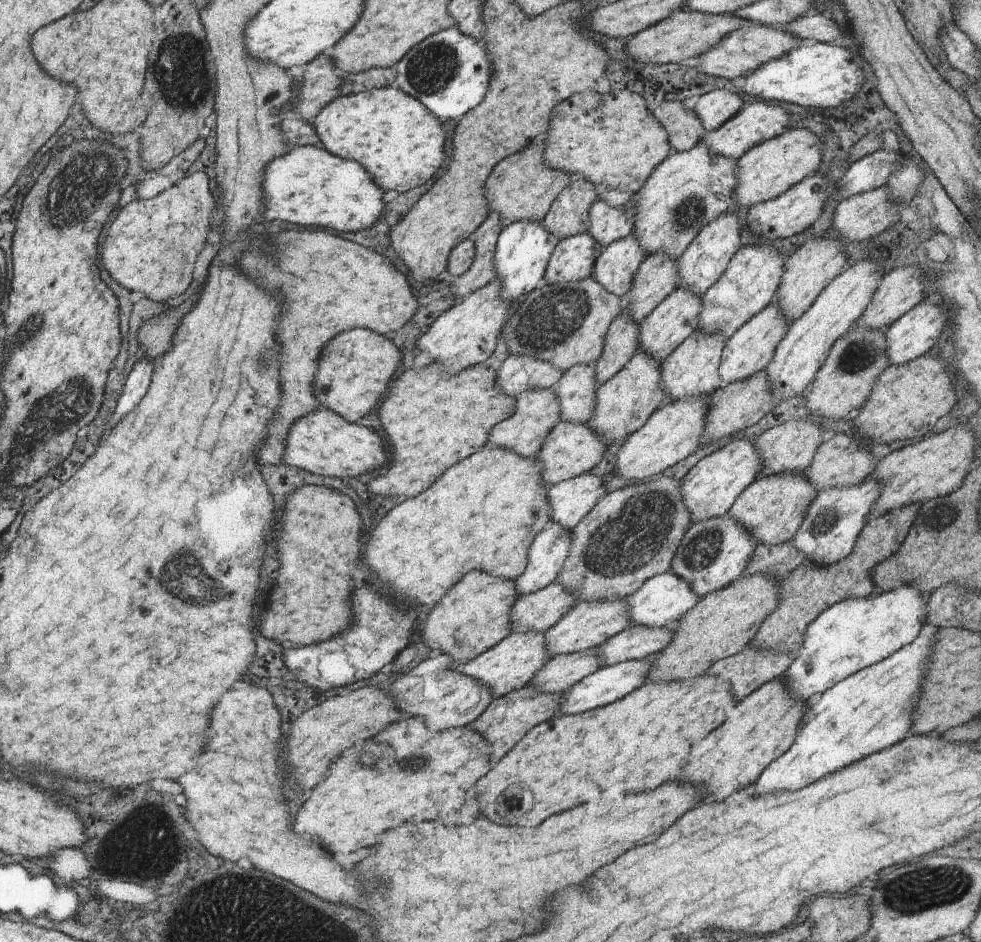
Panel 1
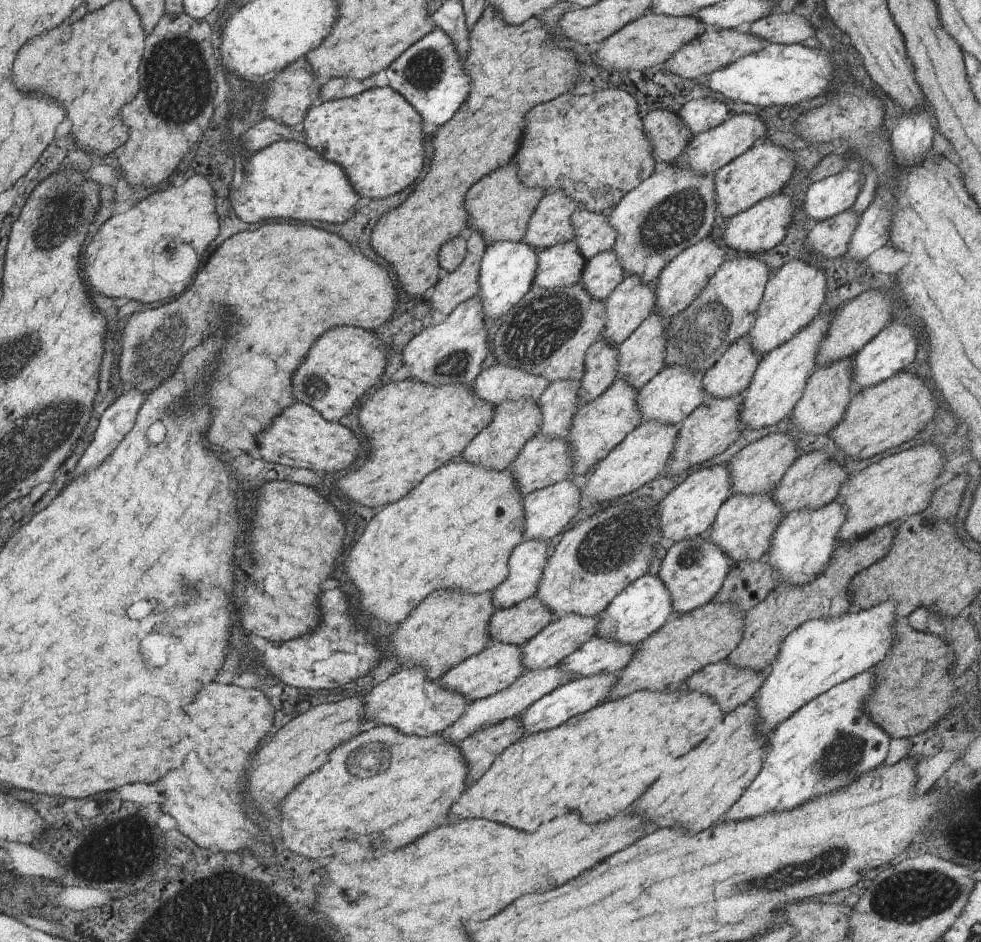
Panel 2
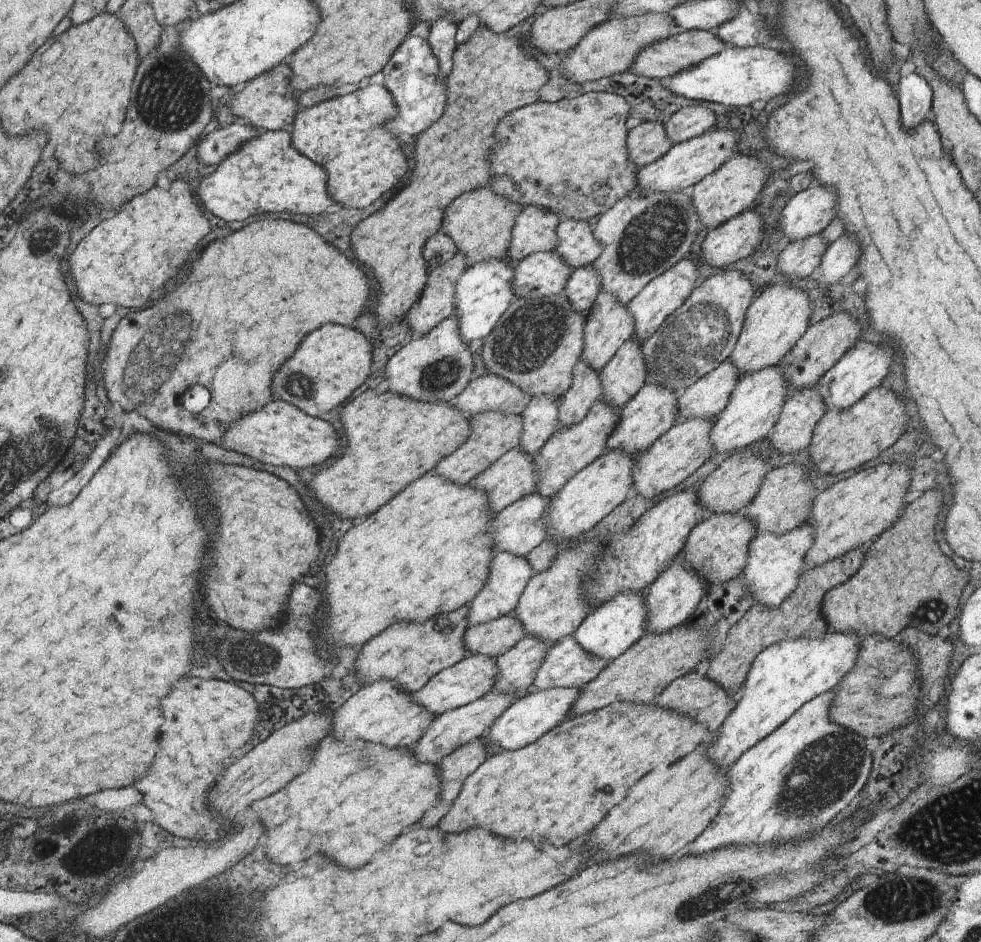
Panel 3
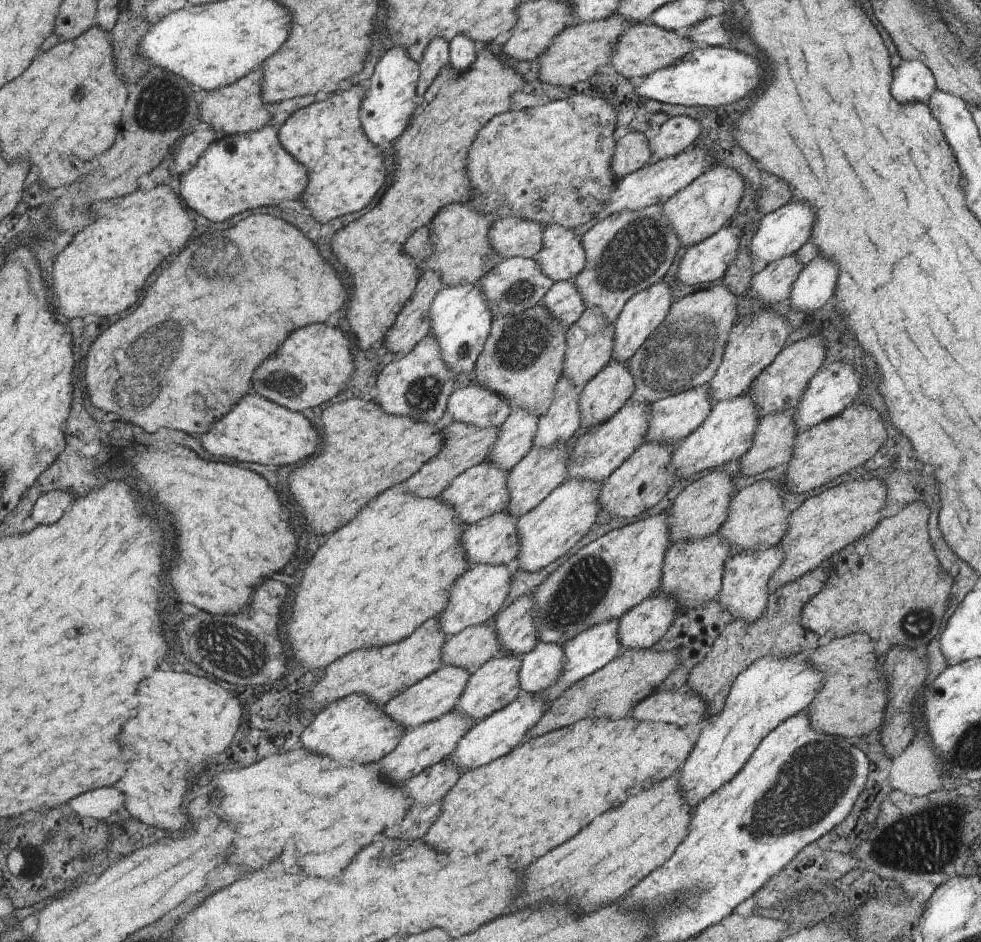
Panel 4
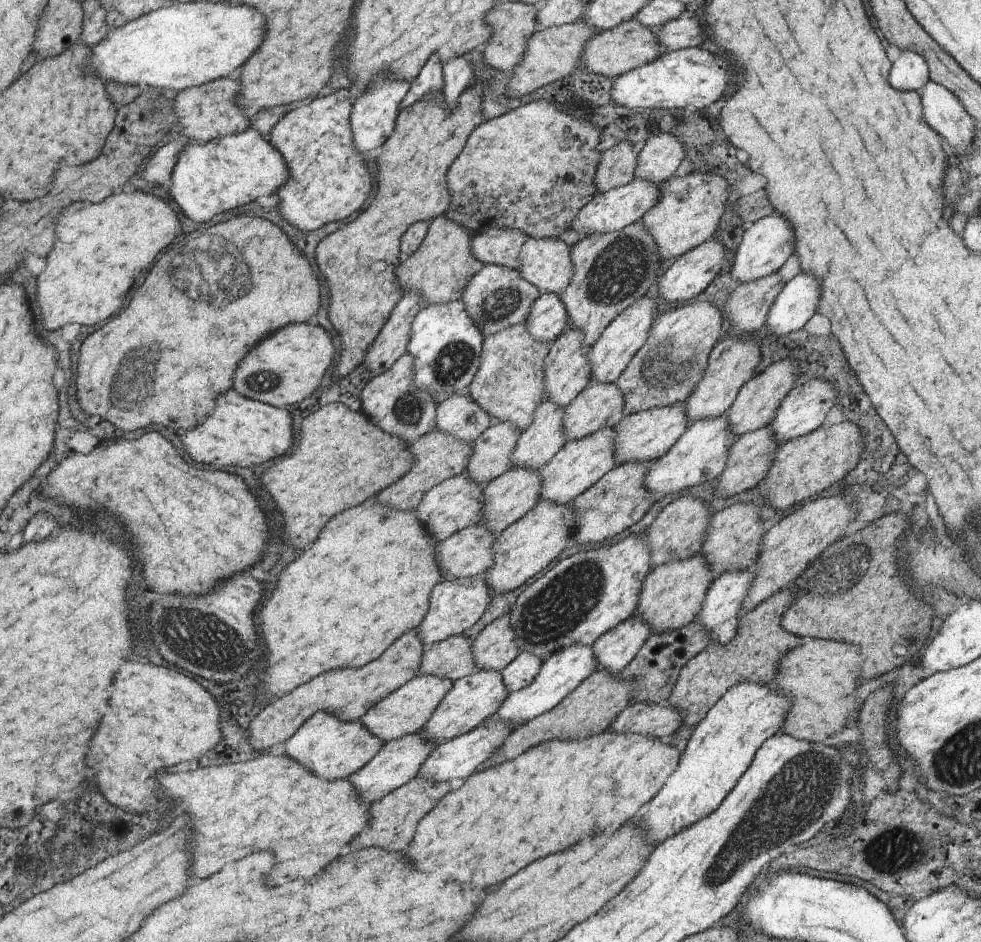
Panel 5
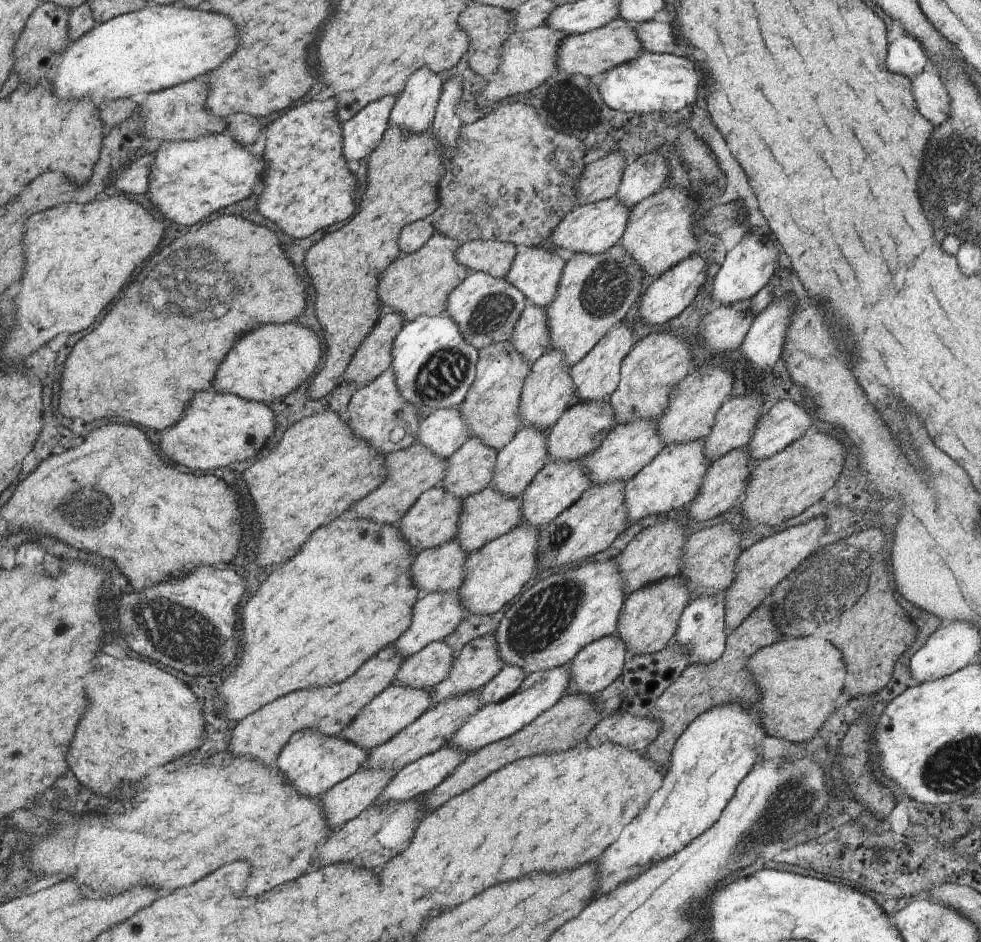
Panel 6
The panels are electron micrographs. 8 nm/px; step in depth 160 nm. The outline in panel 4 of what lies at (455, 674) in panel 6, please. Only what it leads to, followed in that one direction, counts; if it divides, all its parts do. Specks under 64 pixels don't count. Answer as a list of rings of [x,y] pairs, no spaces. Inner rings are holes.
[[[525,594],[513,600],[506,610],[493,619],[499,636],[502,655],[524,655],[540,641],[534,624],[534,594]]]

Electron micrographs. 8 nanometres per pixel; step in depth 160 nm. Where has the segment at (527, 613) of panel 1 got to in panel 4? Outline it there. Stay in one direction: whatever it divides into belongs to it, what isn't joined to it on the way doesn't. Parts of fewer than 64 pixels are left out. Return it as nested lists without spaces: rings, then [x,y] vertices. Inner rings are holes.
[[[494,621],[466,627],[446,639],[443,664],[465,668],[474,674],[484,663],[500,655],[501,644]]]

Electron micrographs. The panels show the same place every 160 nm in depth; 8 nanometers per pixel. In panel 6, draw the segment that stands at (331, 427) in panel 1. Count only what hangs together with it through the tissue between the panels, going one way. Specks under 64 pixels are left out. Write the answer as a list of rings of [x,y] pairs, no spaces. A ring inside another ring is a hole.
[[[200,391],[191,400],[179,422],[162,432],[161,447],[164,456],[170,460],[184,464],[190,470],[206,472],[256,456],[266,438],[272,436],[275,430],[274,411],[264,403],[249,401],[232,393]]]

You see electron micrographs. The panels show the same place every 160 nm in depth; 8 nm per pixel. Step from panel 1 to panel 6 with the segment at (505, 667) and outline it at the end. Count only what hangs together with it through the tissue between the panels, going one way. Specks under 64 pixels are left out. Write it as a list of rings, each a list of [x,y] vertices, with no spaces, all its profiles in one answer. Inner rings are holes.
[[[392,683],[386,691],[382,691],[375,696],[357,718],[341,732],[342,737],[360,745],[364,750],[372,750],[382,743],[388,742],[403,731],[404,728],[415,722],[419,716],[430,710],[433,704],[431,696],[432,688],[416,688],[403,685],[402,683]]]

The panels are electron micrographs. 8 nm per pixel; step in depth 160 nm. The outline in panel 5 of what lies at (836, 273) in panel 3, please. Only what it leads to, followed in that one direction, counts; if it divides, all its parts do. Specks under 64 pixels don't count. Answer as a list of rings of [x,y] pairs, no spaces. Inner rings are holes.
[[[801,271],[788,281],[769,310],[765,342],[774,342],[780,335],[800,330],[814,314],[820,302],[820,280]]]

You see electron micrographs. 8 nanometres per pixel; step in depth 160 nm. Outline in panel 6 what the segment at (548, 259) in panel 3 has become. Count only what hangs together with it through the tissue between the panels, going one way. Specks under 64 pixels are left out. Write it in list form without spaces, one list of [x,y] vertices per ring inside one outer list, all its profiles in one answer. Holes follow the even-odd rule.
[[[476,271],[451,292],[446,311],[461,326],[464,338],[480,350],[489,344],[510,340],[527,305],[524,293],[509,280]]]

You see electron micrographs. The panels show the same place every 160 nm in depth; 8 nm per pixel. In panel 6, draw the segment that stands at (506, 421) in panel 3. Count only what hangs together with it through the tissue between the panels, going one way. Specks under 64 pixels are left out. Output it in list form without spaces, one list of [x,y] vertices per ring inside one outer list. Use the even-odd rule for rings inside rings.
[[[418,442],[411,444],[408,448],[386,455],[385,465],[389,470],[387,480],[382,487],[378,487],[370,495],[366,495],[354,504],[349,510],[350,515],[370,519],[377,523],[398,524],[410,508],[418,502],[419,496],[423,492],[439,486],[444,480],[449,468],[447,460],[450,458],[437,456],[430,447]]]

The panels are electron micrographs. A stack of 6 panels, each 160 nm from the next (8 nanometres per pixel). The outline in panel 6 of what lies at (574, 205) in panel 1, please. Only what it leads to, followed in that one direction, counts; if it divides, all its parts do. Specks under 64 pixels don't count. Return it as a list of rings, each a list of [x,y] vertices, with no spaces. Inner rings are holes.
[[[474,239],[458,246],[457,261],[472,272],[482,271],[493,277],[505,278],[516,256],[511,242]]]

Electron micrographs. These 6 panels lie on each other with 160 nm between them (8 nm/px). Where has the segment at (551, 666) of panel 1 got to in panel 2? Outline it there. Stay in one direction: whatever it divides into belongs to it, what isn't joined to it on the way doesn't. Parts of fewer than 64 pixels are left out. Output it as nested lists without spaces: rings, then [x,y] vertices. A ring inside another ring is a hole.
[[[558,665],[545,669],[528,670],[516,679],[510,687],[495,695],[476,699],[467,708],[467,712],[456,723],[451,724],[446,730],[440,733],[447,741],[454,743],[459,747],[467,736],[473,735],[477,730],[492,726],[501,720],[516,717],[522,714],[531,704],[540,700],[543,696],[550,694],[553,690],[560,688],[562,685],[572,681],[569,674]]]

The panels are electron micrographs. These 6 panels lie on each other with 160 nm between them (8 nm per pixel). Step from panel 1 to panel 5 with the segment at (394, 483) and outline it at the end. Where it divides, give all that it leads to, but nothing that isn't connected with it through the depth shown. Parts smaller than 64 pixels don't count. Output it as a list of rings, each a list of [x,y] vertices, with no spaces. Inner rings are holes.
[[[341,402],[322,405],[310,413],[300,427],[300,442],[295,450],[279,461],[266,465],[264,468],[270,470],[264,472],[262,480],[282,510],[288,540],[298,548],[306,548],[318,538],[320,530],[328,523],[326,520],[330,521],[339,512],[371,500],[380,491],[402,479],[415,464],[415,456],[408,450],[410,443],[380,428],[362,410],[350,410],[349,405]]]

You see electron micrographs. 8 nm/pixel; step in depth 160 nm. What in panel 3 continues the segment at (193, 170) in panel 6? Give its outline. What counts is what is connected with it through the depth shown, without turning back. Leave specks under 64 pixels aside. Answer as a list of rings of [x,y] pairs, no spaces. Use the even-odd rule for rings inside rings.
[[[285,129],[265,131],[228,155],[208,178],[202,180],[199,195],[210,214],[220,220],[246,220],[270,212],[326,216],[326,208],[336,203],[328,192],[327,170],[298,152],[291,133]]]

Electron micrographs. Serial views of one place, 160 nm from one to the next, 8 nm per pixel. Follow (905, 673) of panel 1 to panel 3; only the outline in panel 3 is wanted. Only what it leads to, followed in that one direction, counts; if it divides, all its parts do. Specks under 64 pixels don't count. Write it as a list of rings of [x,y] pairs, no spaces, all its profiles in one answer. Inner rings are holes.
[[[834,690],[819,694],[803,704],[792,716],[788,717],[774,732],[753,744],[730,766],[729,794],[720,812],[704,829],[704,832],[676,856],[699,855],[728,845],[763,845],[783,843],[809,835],[827,825],[838,816],[868,782],[872,768],[872,752],[866,740],[857,732],[836,724],[830,714],[835,699]]]

